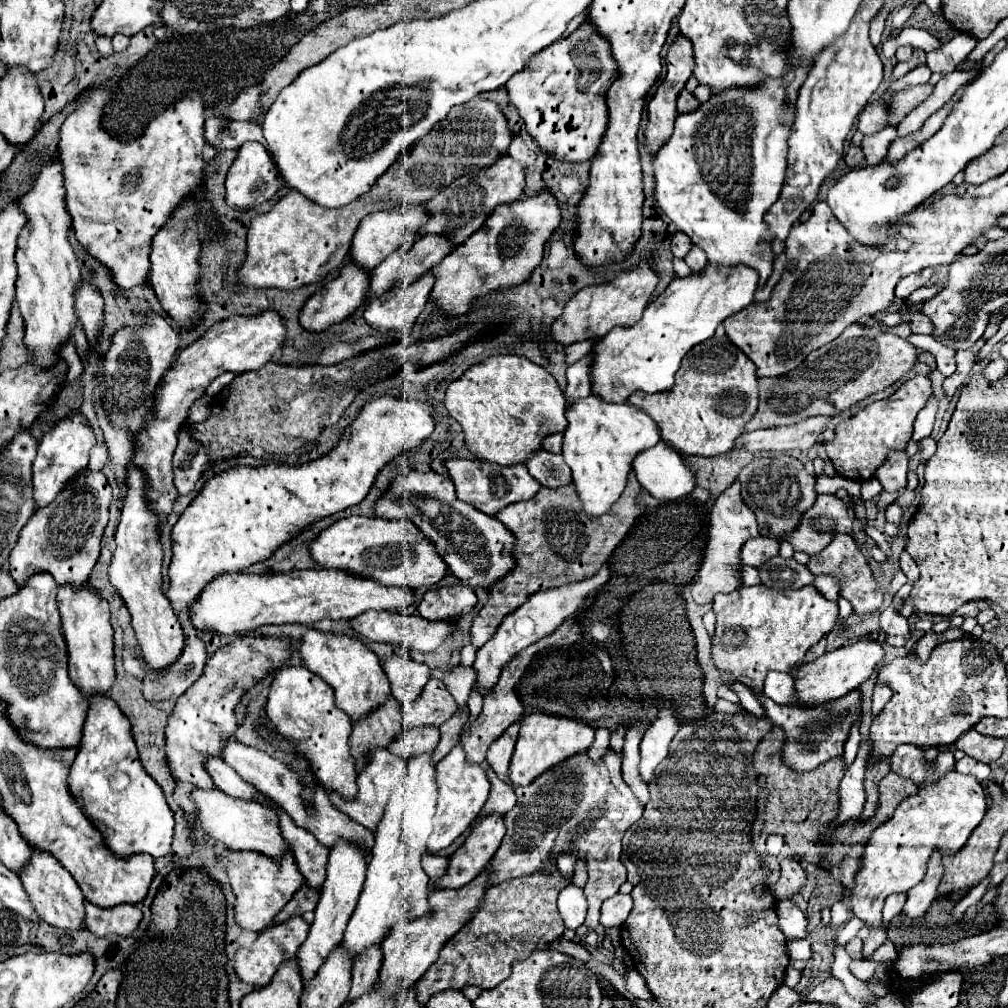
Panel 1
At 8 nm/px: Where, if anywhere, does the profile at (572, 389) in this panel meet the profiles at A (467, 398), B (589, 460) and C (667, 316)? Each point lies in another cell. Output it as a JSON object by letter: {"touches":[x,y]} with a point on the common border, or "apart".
{"A":{"touches":[564,396]},"B":{"touches":[578,399]},"C":{"touches":[590,370]}}

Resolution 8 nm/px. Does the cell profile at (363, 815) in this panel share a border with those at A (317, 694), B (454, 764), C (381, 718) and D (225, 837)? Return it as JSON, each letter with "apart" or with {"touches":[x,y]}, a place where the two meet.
{"A":{"touches":[345,796]},"B":"apart","C":{"touches":[367,754]},"D":"apart"}

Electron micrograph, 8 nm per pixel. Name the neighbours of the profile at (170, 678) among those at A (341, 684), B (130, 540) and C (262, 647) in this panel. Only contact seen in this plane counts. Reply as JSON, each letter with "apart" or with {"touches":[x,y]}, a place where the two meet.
{"A":"apart","B":{"touches":[183,633]},"C":{"touches":[195,680]}}

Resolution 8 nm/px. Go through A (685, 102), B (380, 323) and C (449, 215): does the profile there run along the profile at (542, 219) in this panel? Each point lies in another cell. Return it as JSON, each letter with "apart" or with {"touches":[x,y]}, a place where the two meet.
{"A":"apart","B":{"touches":[434,282]},"C":{"touches":[487,218]}}

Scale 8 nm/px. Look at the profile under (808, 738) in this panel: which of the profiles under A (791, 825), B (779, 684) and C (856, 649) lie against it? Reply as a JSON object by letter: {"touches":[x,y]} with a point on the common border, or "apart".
{"A":{"touches":[788,764]},"B":{"touches":[774,700]},"C":{"touches":[826,701]}}

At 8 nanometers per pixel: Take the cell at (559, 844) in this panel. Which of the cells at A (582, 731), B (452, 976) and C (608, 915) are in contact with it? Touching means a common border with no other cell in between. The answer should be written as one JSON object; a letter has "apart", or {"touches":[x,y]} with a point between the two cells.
{"A":{"touches":[549,768]},"B":{"touches":[523,875]},"C":{"touches":[602,903]}}

